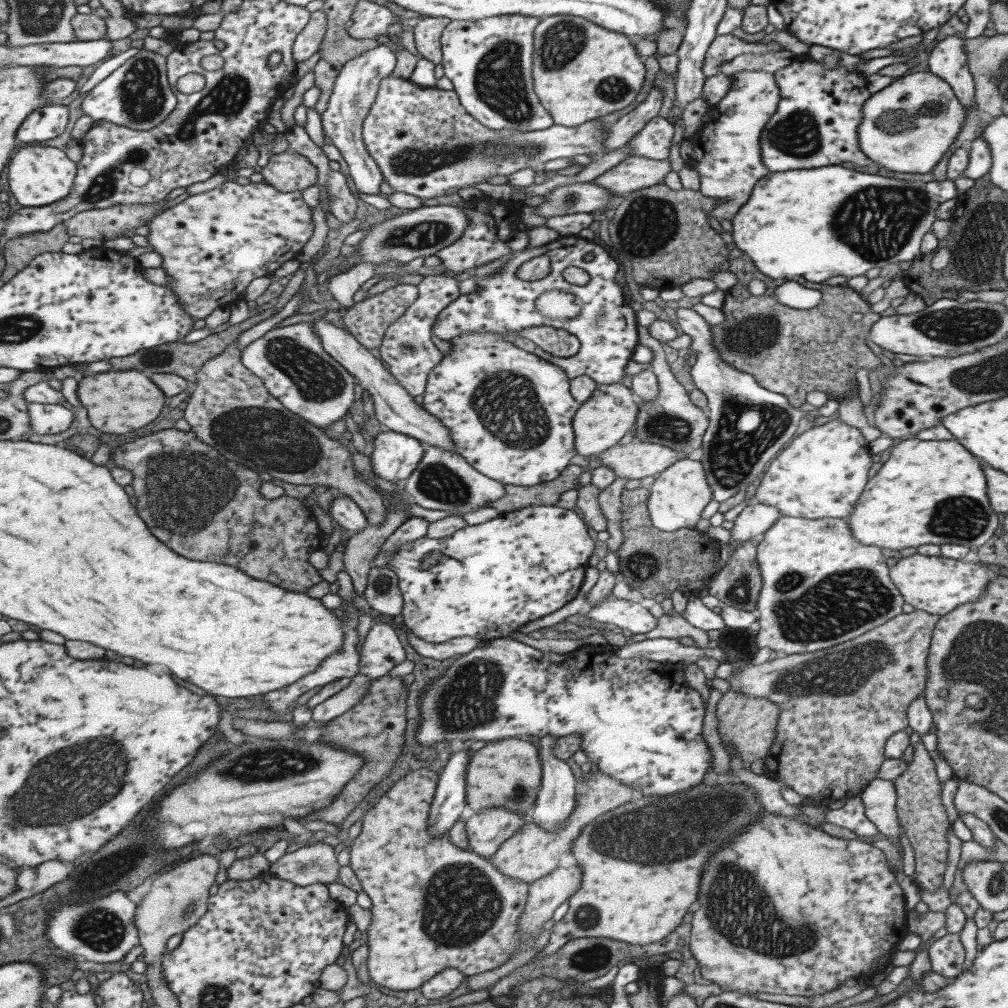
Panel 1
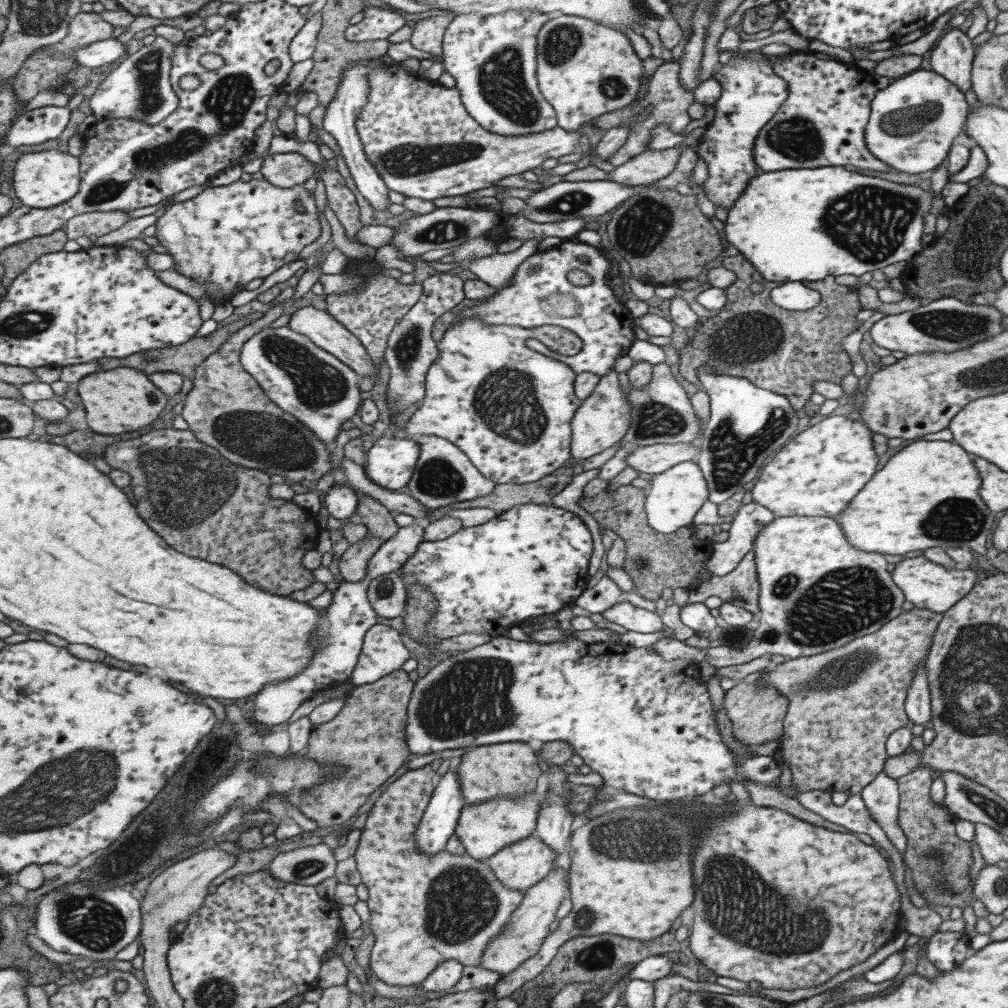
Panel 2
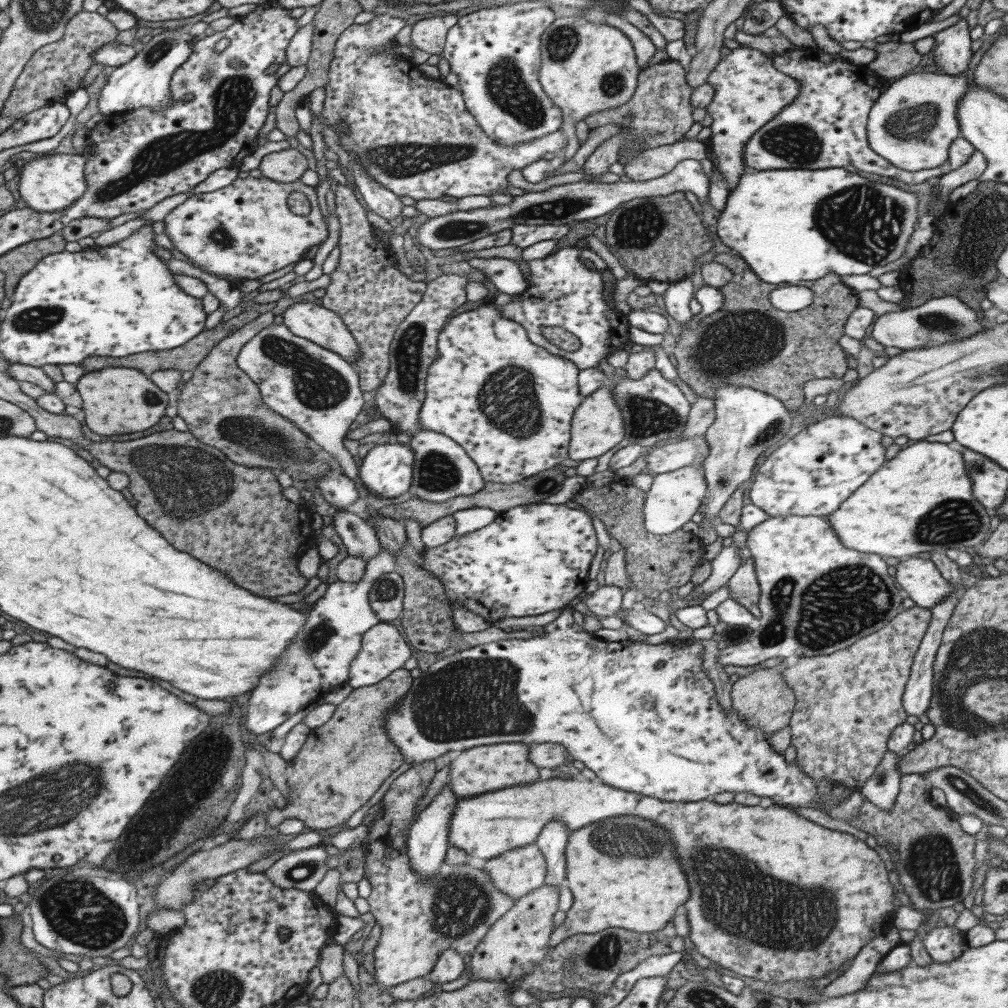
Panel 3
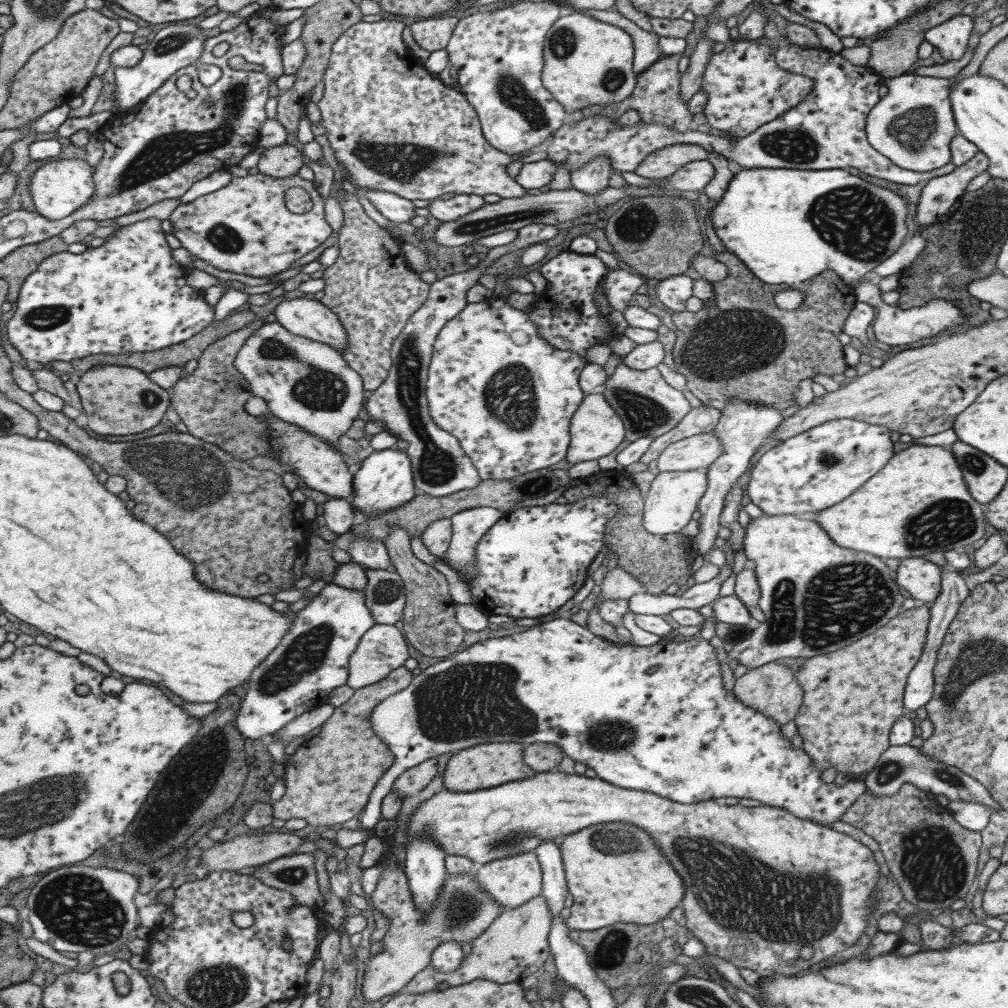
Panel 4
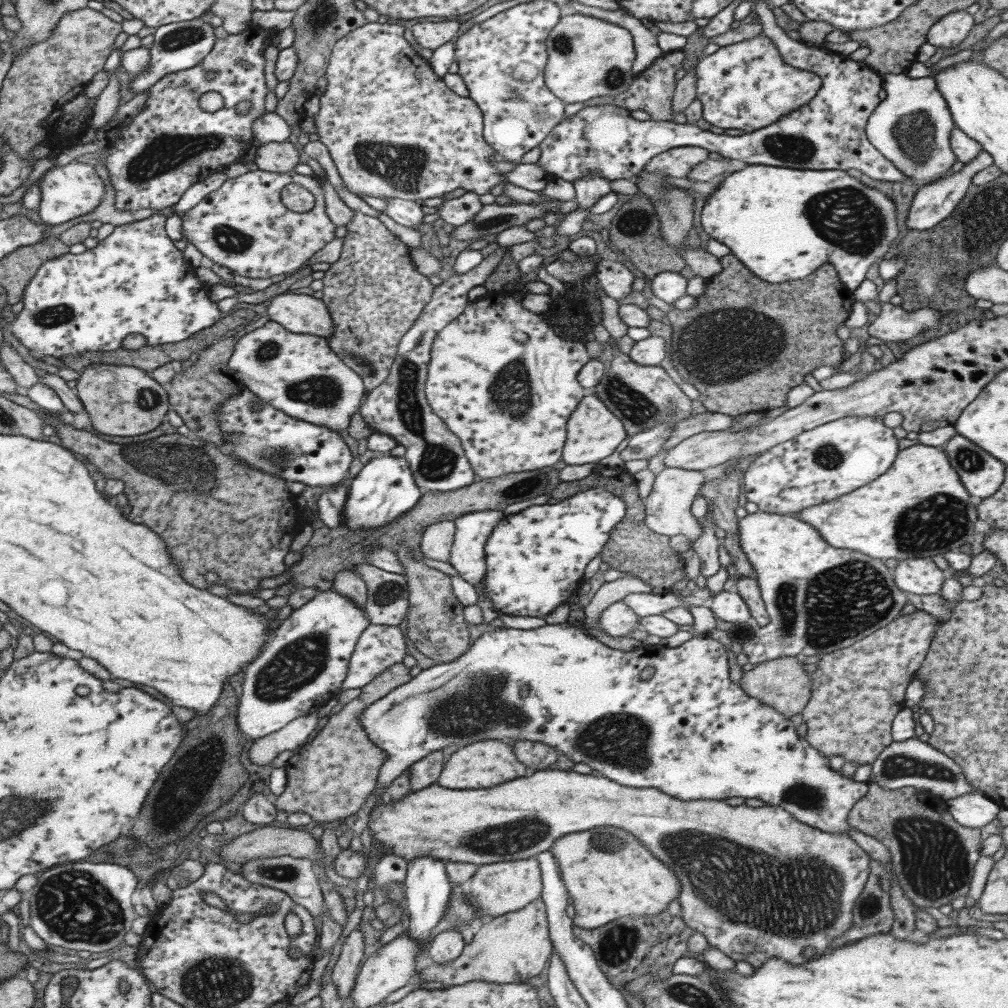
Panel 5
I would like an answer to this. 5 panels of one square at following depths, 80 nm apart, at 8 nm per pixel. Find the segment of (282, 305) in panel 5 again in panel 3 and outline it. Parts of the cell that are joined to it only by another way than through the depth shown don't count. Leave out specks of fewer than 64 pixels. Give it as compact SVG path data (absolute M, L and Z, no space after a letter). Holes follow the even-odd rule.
M300 302L287 307L281 317L291 334L338 354L350 364L359 358L355 339L333 311L312 302Z

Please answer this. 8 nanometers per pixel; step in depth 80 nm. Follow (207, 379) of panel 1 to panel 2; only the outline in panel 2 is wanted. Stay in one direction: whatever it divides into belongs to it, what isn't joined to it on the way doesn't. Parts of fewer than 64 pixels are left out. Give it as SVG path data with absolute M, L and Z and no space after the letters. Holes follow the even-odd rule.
M278 302L264 312L257 321L251 322L227 337L227 340L215 352L195 367L192 387L183 399L180 415L199 442L219 451L219 454L222 454L229 463L247 469L263 471L269 475L284 476L286 480L294 483L303 483L305 480L317 481L333 468L329 462L331 446L324 445L303 423L269 401L268 396L264 395L256 380L244 371L239 362L241 345L260 332L261 329L267 328L269 324L277 320L283 312L281 305L282 303ZM356 491L358 502L356 503L357 517L365 525L369 534L381 537L382 542L391 538L399 528L390 511L378 500L369 498Z

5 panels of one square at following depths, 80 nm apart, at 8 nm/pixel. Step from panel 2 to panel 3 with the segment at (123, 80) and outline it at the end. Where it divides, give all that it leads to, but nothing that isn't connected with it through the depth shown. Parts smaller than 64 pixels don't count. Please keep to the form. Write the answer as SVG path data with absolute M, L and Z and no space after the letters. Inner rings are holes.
M186 28L180 31L163 31L152 36L142 49L135 53L131 60L115 67L107 81L99 90L97 108L99 114L131 113L138 108L147 107L152 112L161 111L172 100L169 81L173 71L189 56L191 45L196 37L190 37Z

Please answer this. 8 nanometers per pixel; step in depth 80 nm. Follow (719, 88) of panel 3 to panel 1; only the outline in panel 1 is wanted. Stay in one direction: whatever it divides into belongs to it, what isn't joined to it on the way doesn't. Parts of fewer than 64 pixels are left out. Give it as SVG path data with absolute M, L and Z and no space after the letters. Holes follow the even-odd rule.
M740 71L731 74L732 83L726 95L716 102L715 105L710 106L711 116L709 121L701 123L699 128L699 142L691 146L691 154L693 154L693 162L689 166L697 170L699 176L699 194L707 198L727 198L727 202L723 206L717 206L711 212L715 221L722 221L723 219L731 222L735 213L743 204L749 200L751 189L755 187L755 183L760 178L763 178L768 170L762 163L760 155L759 137L761 131L767 121L774 114L776 104L779 102L779 89L777 88L774 75L764 71Z

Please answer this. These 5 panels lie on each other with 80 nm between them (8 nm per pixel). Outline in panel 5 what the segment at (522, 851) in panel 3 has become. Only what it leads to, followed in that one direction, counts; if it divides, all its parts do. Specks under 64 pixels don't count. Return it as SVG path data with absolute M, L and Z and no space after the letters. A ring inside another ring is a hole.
M536 857L479 865L469 880L469 891L465 892L468 903L474 908L476 920L482 922L523 908L539 898L542 889L540 868Z

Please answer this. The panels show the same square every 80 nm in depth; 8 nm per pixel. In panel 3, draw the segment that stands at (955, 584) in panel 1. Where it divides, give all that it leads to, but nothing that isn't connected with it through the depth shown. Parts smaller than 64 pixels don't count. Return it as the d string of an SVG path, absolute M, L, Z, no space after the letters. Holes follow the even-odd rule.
M906 557L894 567L896 584L921 608L933 608L954 590L929 559Z

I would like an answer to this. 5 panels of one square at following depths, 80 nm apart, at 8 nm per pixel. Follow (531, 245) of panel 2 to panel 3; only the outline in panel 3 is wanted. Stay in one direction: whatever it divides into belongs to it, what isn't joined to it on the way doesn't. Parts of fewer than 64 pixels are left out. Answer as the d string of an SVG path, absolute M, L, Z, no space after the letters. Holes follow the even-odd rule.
M471 258L469 266L484 274L484 278L503 294L514 295L525 287L524 277L519 272L519 262L507 258Z

